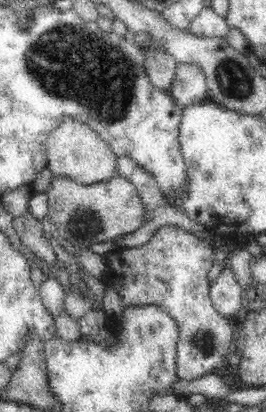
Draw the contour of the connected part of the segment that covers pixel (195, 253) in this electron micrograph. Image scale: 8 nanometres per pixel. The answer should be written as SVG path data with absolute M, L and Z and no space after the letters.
M164 225L143 245L117 248L106 254L105 259L106 275L101 281L117 290L124 307L156 304L176 320L178 378L193 381L226 366L234 347L237 324L214 310L207 275L216 261L212 245L205 238Z

